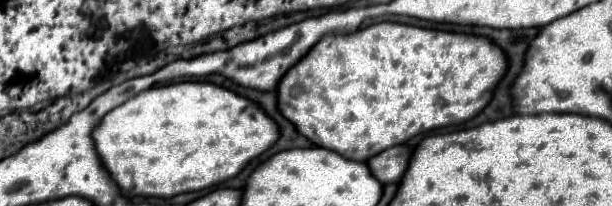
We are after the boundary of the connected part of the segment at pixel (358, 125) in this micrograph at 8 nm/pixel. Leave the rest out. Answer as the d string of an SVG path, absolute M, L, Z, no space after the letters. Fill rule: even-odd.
M375 23L375 25L369 25L369 27L359 29L355 33L345 33L345 35L329 33L329 35L325 35L317 45L311 47L311 51L305 57L301 57L287 71L287 75L281 77L281 81L277 83L277 99L279 99L281 115L285 115L285 119L289 119L295 125L295 129L303 137L307 137L311 143L315 143L317 147L323 147L323 149L335 151L335 153L343 155L345 159L365 163L373 155L377 155L377 153L381 153L389 147L401 145L401 143L409 141L415 135L421 135L421 133L427 133L427 131L433 131L433 129L441 129L441 127L459 125L459 123L465 123L465 121L473 119L489 103L489 99L493 95L493 89L501 81L505 71L507 71L505 53L485 37L473 37L473 35L463 35L463 33L445 33L445 31L421 29L421 27L399 25L399 23Z

